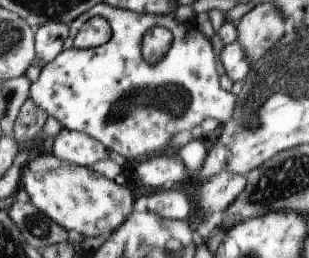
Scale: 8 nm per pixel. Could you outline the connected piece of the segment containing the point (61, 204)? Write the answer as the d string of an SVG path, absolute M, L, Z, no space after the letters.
M42 154L21 168L19 189L26 191L30 203L58 226L66 231L74 230L85 238L110 235L133 212L135 202L126 186L119 186L90 167L59 160L52 154Z

